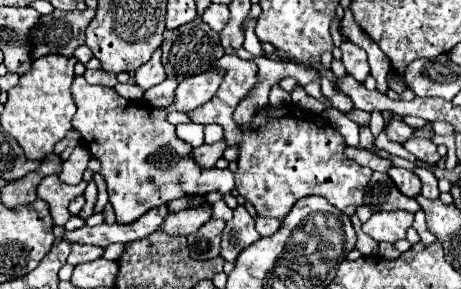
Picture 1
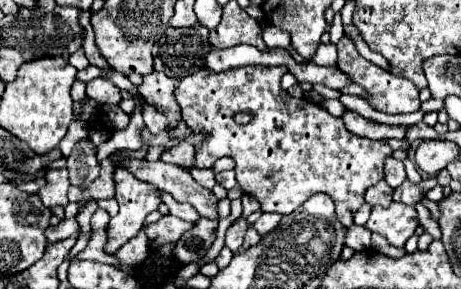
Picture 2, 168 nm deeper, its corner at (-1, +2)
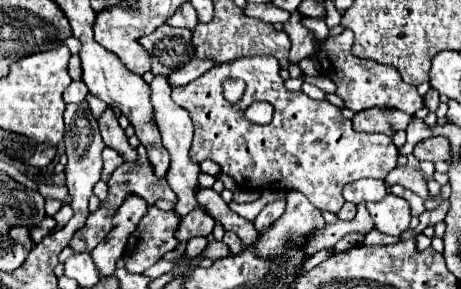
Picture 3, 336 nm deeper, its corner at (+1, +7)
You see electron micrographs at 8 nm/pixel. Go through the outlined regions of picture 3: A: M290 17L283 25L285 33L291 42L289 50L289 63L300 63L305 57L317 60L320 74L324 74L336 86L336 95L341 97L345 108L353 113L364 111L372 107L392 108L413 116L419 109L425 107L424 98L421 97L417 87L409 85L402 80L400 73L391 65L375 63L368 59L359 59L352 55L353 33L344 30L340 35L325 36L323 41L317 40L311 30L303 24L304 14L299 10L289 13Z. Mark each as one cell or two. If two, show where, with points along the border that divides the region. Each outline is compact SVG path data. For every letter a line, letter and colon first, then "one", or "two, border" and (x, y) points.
A: one

